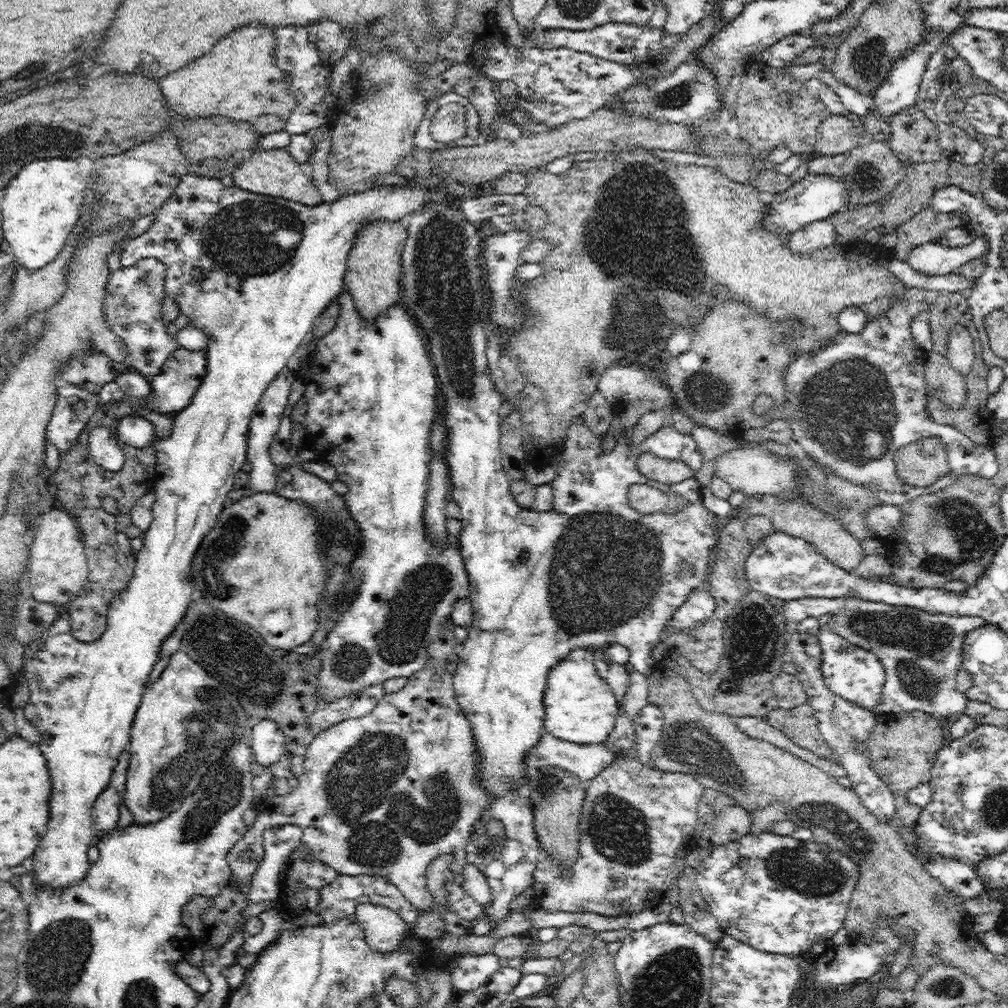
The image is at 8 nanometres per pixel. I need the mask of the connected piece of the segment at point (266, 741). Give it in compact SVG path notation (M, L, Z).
M270 719L253 722L252 739L249 743L254 760L264 767L274 764L285 751L284 733L278 723Z

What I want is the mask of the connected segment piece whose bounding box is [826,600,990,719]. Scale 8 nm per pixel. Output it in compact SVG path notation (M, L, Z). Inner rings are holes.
M862 600L860 606L852 613L847 611L841 611L839 615L834 614L831 621L826 624L826 627L834 628L835 632L840 635L842 638L845 638L850 643L863 648L864 650L872 651L883 664L885 668L885 683L881 692L880 702L874 707L871 708L871 711L875 716L880 716L887 713L901 713L901 712L912 712L912 711L924 711L931 713L939 718L946 717L956 719L958 715L963 714L966 704L969 700L966 697L965 692L958 692L956 690L956 683L958 679L958 671L962 669L962 646L963 640L968 632L976 630L990 622L986 622L981 616L948 616L947 614L936 614L931 613L926 610L920 610L919 608L908 607L908 606L894 606L890 604L884 604L883 602L872 602L871 600Z

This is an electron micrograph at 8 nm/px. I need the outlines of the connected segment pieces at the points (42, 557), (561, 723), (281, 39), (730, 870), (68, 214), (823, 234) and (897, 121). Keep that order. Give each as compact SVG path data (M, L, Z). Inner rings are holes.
M55 506L50 512L40 514L29 539L29 574L32 597L44 603L66 604L85 588L89 568L84 552L82 534L72 515Z
M577 648L548 672L544 690L545 729L556 738L576 744L604 743L614 730L618 701L594 664L594 651Z
M280 25L275 27L274 41L276 41L276 65L286 75L290 75L290 91L295 95L296 102L292 114L286 122L284 130L292 134L313 133L319 126L329 122L329 108L324 104L324 98L329 86L332 67L323 64L316 43L310 42L309 32L314 28L306 25Z
M760 831L759 833L748 833L739 840L728 842L723 846L714 848L707 856L700 857L698 860L698 872L696 884L709 904L712 915L718 920L720 929L725 934L729 934L746 944L752 946L756 950L762 952L771 952L772 954L803 956L814 944L829 941L840 928L843 928L846 919L851 894L856 888L858 880L857 864L850 857L840 853L839 851L824 851L820 845L813 842L812 839L806 841L798 841L791 838L791 835L781 836L770 831Z
M59 158L32 162L10 180L1 202L2 228L17 264L38 270L60 254L81 216L88 183L82 180L75 159Z
M828 218L816 220L794 231L788 238L790 251L796 254L814 252L817 248L824 248L837 242L836 227Z
M915 104L892 115L887 122L892 134L889 145L905 165L943 160L936 125Z

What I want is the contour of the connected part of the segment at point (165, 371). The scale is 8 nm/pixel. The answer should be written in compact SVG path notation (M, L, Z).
M178 346L164 362L161 372L149 378L150 387L152 387L150 398L136 400L139 401L138 405L164 414L168 412L169 415L175 415L192 402L195 392L206 376L207 364L205 350L188 350Z

